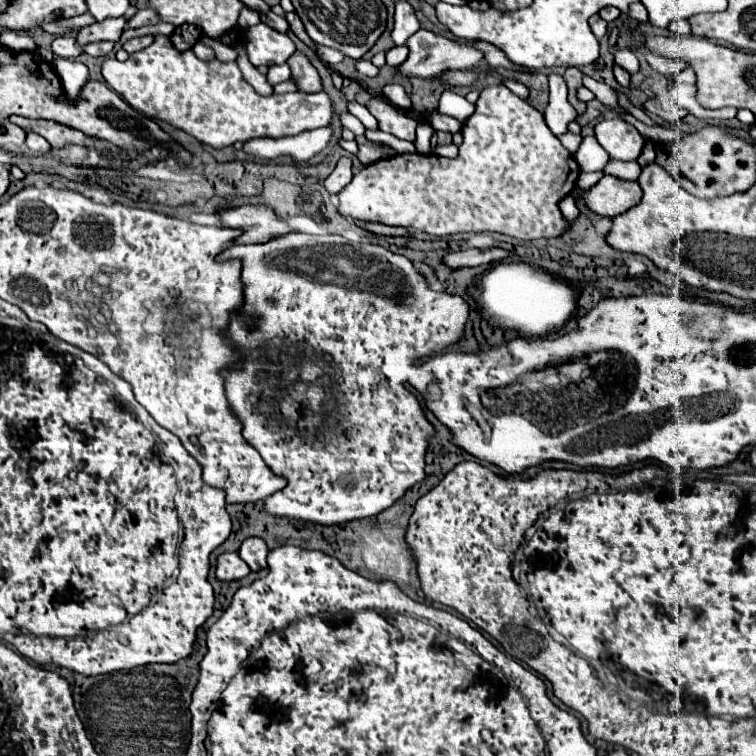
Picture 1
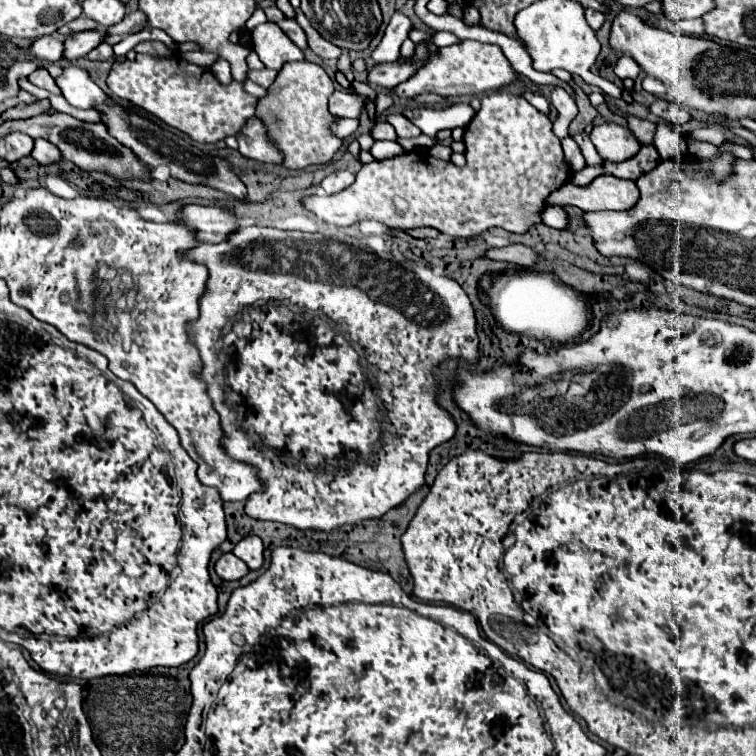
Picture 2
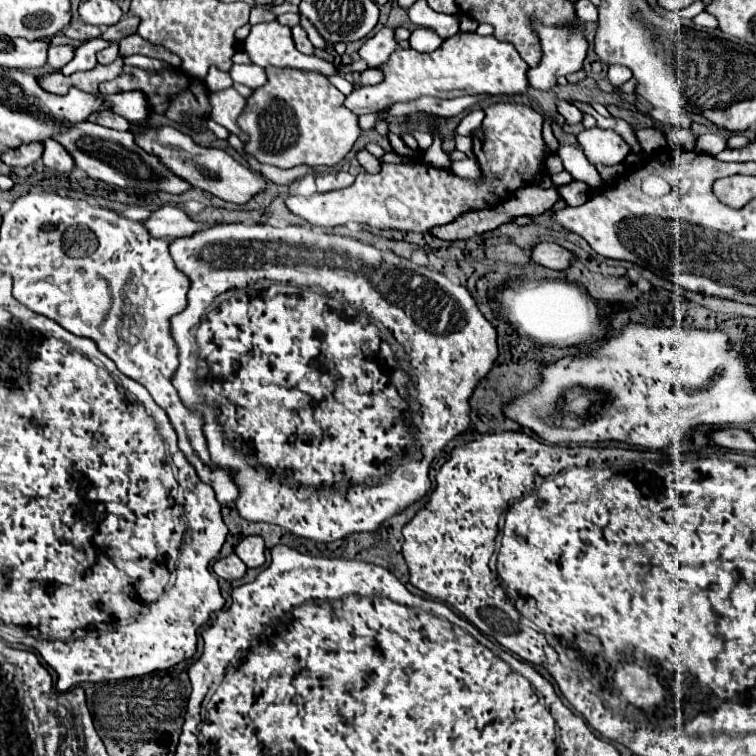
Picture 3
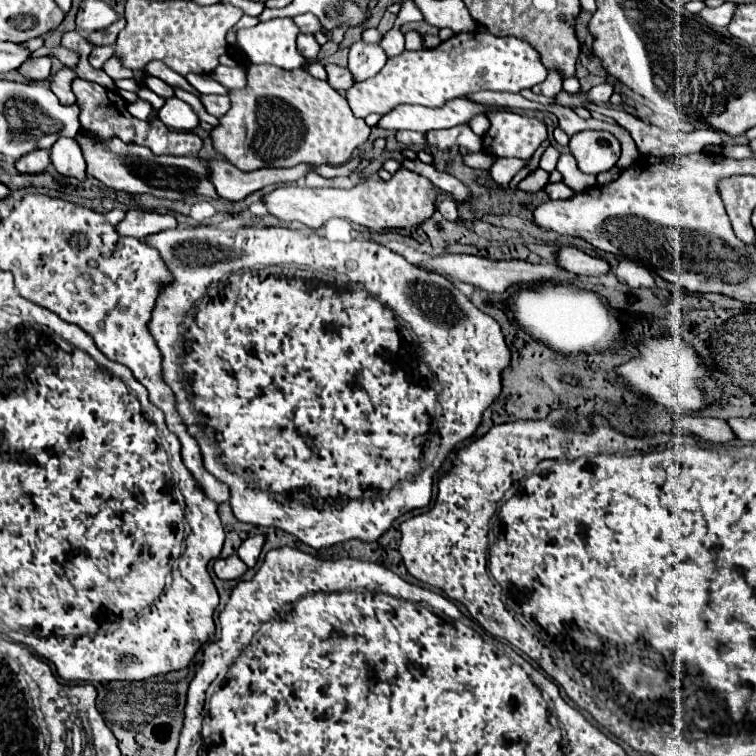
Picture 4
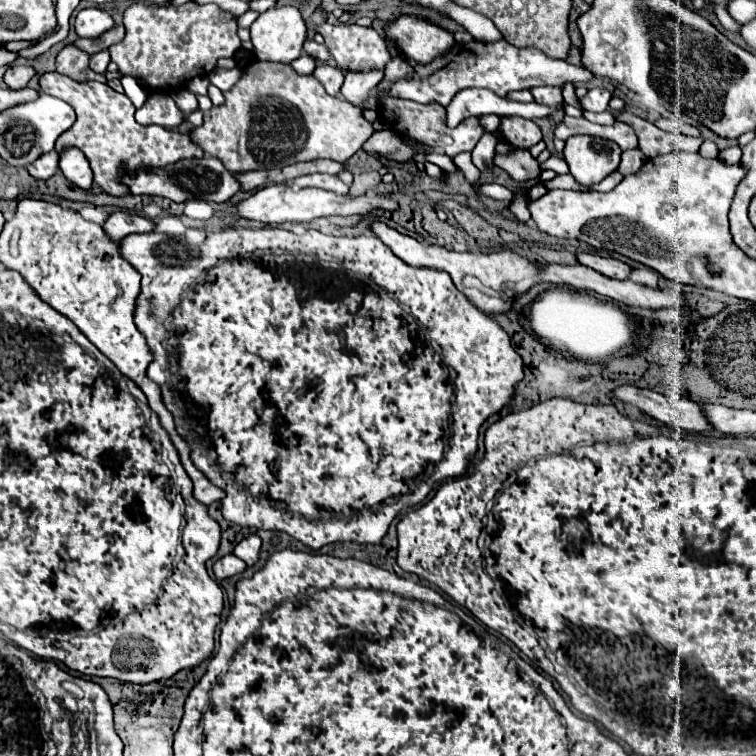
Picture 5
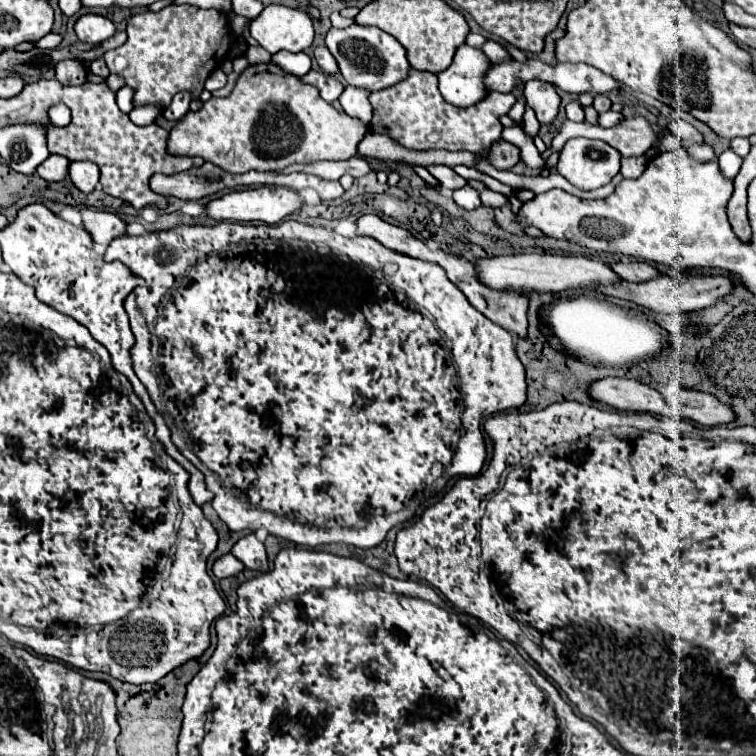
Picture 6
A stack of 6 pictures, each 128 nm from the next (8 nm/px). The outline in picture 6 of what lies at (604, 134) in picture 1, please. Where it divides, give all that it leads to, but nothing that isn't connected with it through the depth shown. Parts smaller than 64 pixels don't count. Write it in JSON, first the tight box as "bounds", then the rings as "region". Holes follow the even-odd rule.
{"bounds":[556,138,620,190],"region":[[[572,138],[564,144],[556,168],[574,186],[594,190],[618,174],[620,158],[620,152],[602,140]]]}

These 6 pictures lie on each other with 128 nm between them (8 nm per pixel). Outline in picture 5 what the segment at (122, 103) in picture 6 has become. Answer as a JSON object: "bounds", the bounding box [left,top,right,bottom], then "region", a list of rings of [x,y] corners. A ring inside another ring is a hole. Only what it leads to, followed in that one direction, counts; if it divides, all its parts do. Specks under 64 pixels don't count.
{"bounds":[120,76,148,108],"region":[[[124,76],[120,82],[122,82],[122,86],[124,86],[126,96],[132,100],[132,104],[134,104],[136,108],[140,108],[140,106],[148,100],[148,92],[146,92],[144,88],[140,88],[140,84],[138,84],[132,76]]]}

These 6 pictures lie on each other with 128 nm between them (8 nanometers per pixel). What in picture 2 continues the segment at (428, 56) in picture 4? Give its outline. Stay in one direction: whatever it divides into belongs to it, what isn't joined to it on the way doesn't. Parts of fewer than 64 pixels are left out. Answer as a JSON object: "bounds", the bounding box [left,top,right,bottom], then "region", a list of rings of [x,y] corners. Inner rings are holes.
{"bounds":[328,40,516,118],"region":[[[462,40],[460,44],[440,48],[440,56],[432,56],[432,60],[428,60],[428,64],[420,68],[420,72],[416,72],[412,80],[406,80],[404,84],[400,84],[400,88],[396,88],[394,94],[406,96],[406,98],[412,98],[418,94],[438,94],[438,96],[470,94],[474,96],[484,90],[486,92],[498,90],[514,80],[516,80],[516,72],[512,70],[510,62],[506,60],[506,56],[502,54],[498,46],[482,44],[474,40]],[[334,92],[328,100],[328,112],[336,118],[358,118],[364,108],[364,96],[350,92]]]}

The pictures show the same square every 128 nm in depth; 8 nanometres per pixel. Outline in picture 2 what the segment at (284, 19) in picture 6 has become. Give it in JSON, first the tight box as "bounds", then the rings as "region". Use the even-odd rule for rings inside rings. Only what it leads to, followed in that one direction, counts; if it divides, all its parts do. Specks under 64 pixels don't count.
{"bounds":[250,22,460,70],"region":[[[264,22],[256,26],[250,36],[252,50],[264,62],[264,66],[272,70],[280,70],[290,60],[304,60],[302,50],[274,22]],[[434,32],[432,34],[432,40],[436,40],[436,44],[442,48],[442,46],[452,46],[452,44],[458,44],[460,38],[450,34],[450,32]]]}

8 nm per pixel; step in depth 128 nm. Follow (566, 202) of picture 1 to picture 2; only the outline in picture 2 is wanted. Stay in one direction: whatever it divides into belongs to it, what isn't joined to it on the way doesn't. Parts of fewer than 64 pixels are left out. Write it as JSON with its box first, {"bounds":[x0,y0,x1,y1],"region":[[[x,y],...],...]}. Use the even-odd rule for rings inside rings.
{"bounds":[544,206,568,230],"region":[[[550,206],[546,208],[546,218],[544,218],[544,224],[550,226],[550,228],[556,228],[556,230],[566,230],[568,228],[568,214],[562,206]]]}

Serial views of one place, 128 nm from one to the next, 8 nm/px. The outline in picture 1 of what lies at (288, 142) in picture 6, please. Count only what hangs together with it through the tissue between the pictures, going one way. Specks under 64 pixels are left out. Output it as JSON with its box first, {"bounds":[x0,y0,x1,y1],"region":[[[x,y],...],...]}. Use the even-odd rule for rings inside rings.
{"bounds":[288,52,322,92],"region":[[[294,52],[292,58],[288,60],[292,68],[292,80],[300,84],[302,92],[320,92],[322,90],[322,80],[316,72],[316,68],[310,64],[310,60],[302,52]]]}

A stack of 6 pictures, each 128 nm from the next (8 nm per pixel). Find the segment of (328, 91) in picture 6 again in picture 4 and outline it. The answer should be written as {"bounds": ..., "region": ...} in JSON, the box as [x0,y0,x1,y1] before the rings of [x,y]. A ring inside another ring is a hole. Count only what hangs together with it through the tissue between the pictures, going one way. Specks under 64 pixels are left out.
{"bounds":[326,64,354,92],"region":[[[328,64],[328,66],[326,66],[326,72],[328,72],[328,82],[330,82],[332,88],[336,88],[338,92],[346,92],[348,88],[354,86],[354,78],[352,78],[352,74],[350,74],[348,68],[340,68],[340,66]]]}

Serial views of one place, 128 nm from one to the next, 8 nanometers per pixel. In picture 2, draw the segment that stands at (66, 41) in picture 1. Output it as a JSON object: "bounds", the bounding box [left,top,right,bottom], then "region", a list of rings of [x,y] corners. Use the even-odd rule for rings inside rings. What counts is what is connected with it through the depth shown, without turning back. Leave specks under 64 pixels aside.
{"bounds":[28,36,64,62],"region":[[[42,36],[40,40],[36,40],[32,44],[32,48],[28,52],[34,58],[38,58],[40,62],[58,62],[64,52],[64,42],[56,36]]]}

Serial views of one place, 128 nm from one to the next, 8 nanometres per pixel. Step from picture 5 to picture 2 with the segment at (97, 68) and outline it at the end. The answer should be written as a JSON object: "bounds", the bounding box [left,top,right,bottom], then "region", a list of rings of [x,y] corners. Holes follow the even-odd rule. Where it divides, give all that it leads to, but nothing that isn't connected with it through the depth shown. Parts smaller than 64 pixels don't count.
{"bounds":[88,44,114,60],"region":[[[100,44],[100,46],[96,46],[94,50],[90,50],[88,52],[88,58],[90,60],[108,60],[108,58],[112,58],[114,56],[114,52],[112,52],[112,46],[110,44]]]}

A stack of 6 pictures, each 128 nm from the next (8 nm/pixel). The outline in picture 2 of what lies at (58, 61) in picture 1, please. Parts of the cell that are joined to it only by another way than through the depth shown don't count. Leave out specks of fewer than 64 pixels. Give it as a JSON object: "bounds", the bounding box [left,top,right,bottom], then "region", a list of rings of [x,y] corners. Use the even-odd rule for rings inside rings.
{"bounds":[56,66,114,108],"region":[[[66,66],[56,78],[56,84],[62,90],[62,96],[72,106],[92,108],[98,102],[114,102],[94,84],[90,74],[80,66]]]}

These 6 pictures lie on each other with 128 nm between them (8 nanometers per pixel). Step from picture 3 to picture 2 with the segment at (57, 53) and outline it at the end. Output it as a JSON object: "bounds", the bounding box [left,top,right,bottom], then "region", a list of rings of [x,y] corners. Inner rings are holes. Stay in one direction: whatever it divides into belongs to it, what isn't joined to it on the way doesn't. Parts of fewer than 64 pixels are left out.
{"bounds":[64,30,106,60],"region":[[[84,30],[84,32],[76,32],[72,36],[68,36],[68,40],[64,42],[66,50],[64,50],[64,58],[68,60],[76,60],[80,56],[86,56],[88,50],[96,48],[98,44],[104,42],[106,38],[106,30]]]}

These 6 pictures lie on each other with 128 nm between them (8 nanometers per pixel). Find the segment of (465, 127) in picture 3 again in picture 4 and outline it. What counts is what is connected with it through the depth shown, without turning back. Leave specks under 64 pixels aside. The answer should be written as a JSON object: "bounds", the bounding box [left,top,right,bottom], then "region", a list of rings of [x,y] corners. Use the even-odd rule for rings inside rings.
{"bounds":[468,114,490,136],"region":[[[478,114],[478,116],[474,116],[474,118],[468,122],[468,126],[472,128],[472,132],[474,132],[474,134],[484,136],[484,132],[486,132],[486,130],[488,130],[488,126],[490,126],[490,122],[488,122],[488,118],[486,118],[484,114]]]}

